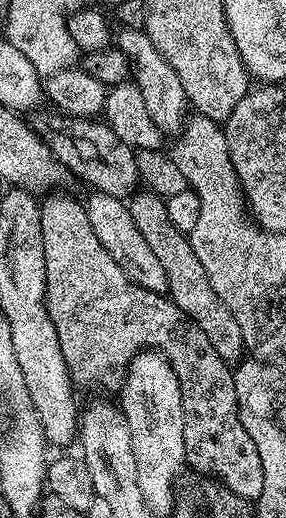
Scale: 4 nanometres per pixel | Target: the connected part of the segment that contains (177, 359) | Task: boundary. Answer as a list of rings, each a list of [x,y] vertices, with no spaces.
[[[49,192],[40,199],[42,236],[43,236],[43,253],[46,256],[46,306],[47,312],[50,314],[51,320],[54,322],[55,331],[58,333],[59,346],[62,348],[63,358],[69,366],[70,376],[78,387],[81,386],[106,386],[107,389],[116,391],[119,386],[119,376],[124,375],[130,355],[125,354],[125,326],[133,333],[133,338],[137,344],[152,344],[156,349],[160,350],[168,362],[173,365],[175,376],[179,380],[179,388],[181,389],[181,399],[183,400],[183,416],[185,423],[183,424],[183,440],[185,441],[185,460],[190,467],[194,466],[201,476],[212,476],[214,479],[220,480],[228,490],[235,492],[240,498],[246,500],[256,500],[263,492],[263,464],[259,460],[259,448],[255,448],[255,440],[251,440],[251,436],[247,436],[247,432],[241,427],[241,422],[237,419],[237,401],[235,400],[235,384],[233,383],[233,370],[230,363],[224,362],[219,356],[219,352],[215,352],[215,348],[211,348],[211,340],[207,340],[207,336],[203,336],[203,332],[198,326],[175,305],[172,298],[164,294],[156,294],[147,288],[139,288],[139,284],[132,282],[123,272],[123,268],[119,268],[115,264],[115,260],[111,260],[111,256],[107,252],[107,248],[103,248],[103,244],[99,244],[99,236],[95,236],[95,232],[91,229],[91,220],[87,220],[87,212],[84,205],[79,201],[76,202],[69,194],[61,194],[65,192]]]

